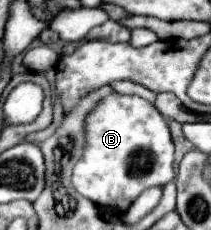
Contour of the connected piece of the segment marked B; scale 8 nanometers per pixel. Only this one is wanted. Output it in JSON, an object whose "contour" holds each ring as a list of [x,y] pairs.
{"contour":[[[109,95],[87,117],[87,147],[83,157],[73,169],[73,187],[95,205],[125,213],[129,205],[149,187],[163,187],[173,181],[173,141],[169,135],[167,119],[155,105],[135,95]]]}

